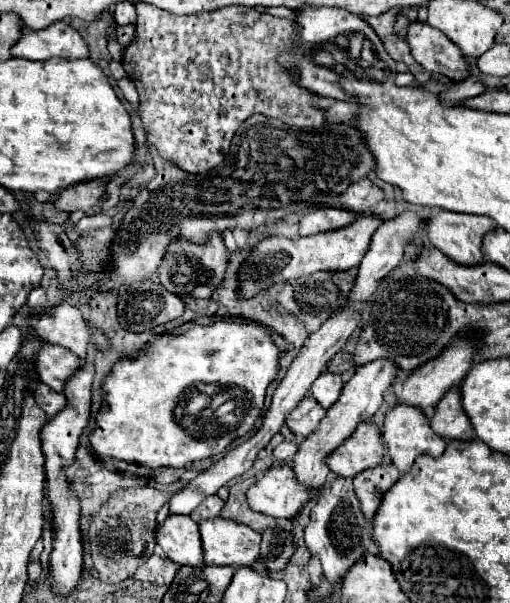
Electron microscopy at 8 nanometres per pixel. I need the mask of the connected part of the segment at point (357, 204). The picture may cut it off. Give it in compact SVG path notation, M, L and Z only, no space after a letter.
M361 178L357 182L353 182L341 196L341 202L345 204L345 208L349 208L351 212L365 212L369 208L373 208L377 202L383 200L383 192L379 186L375 186L371 180Z

